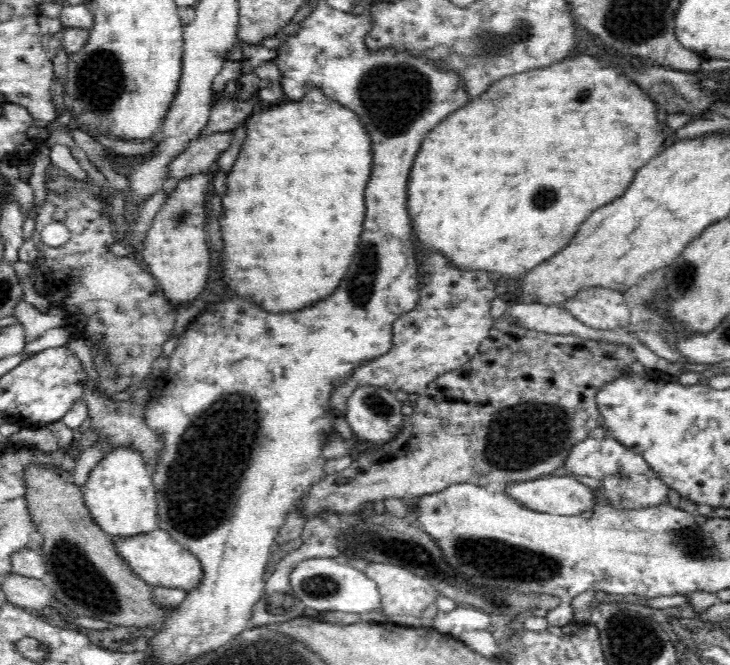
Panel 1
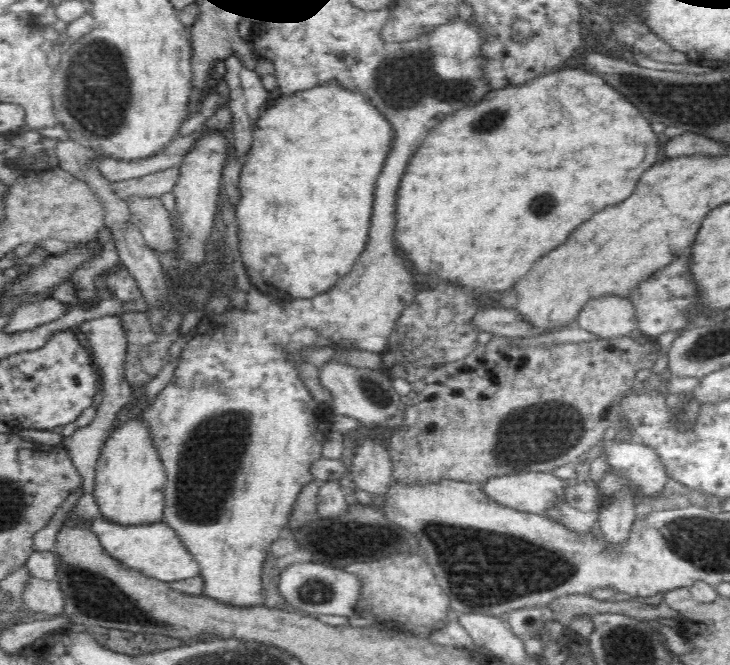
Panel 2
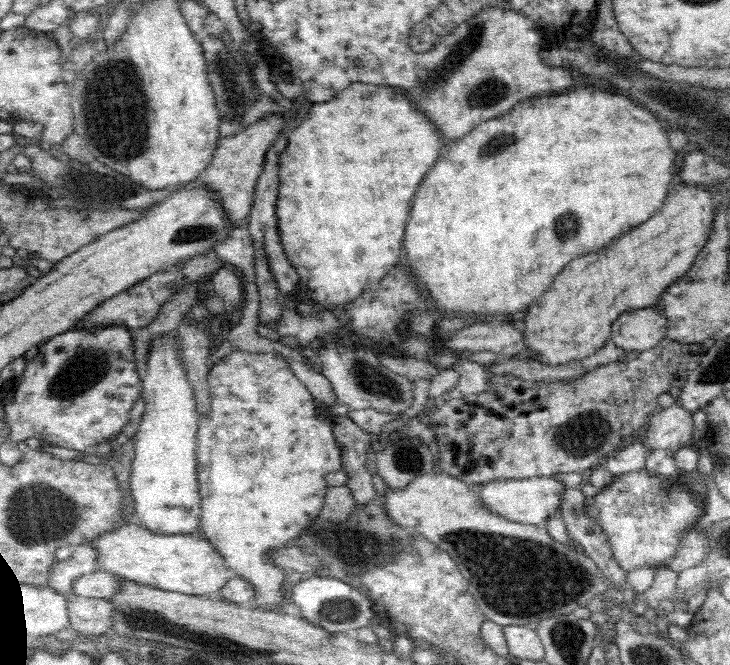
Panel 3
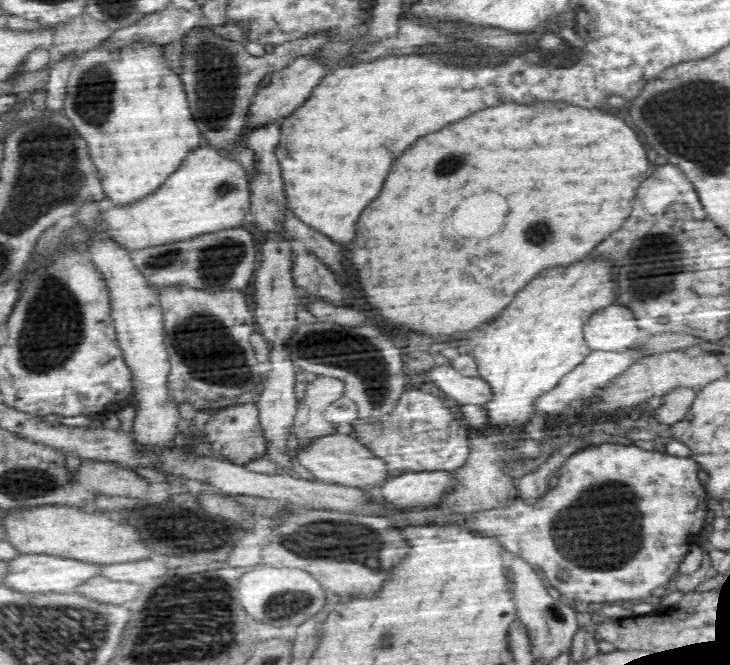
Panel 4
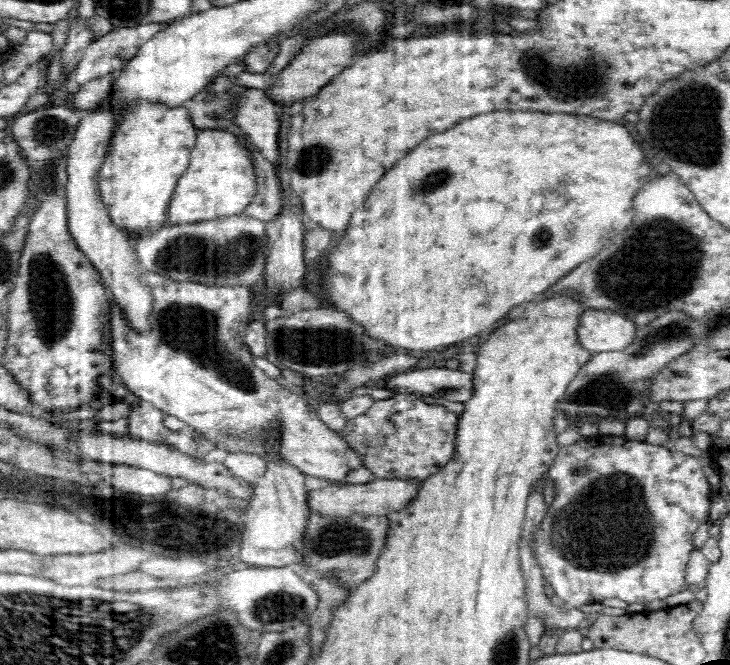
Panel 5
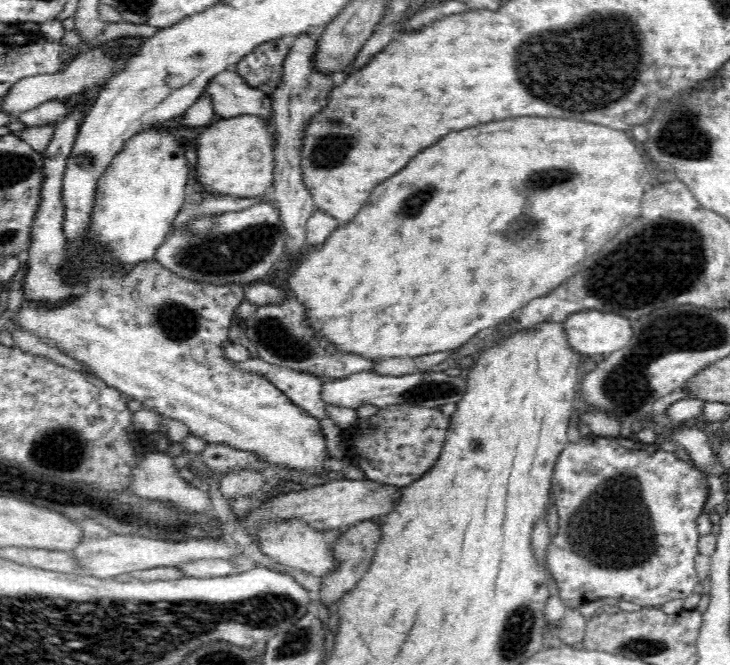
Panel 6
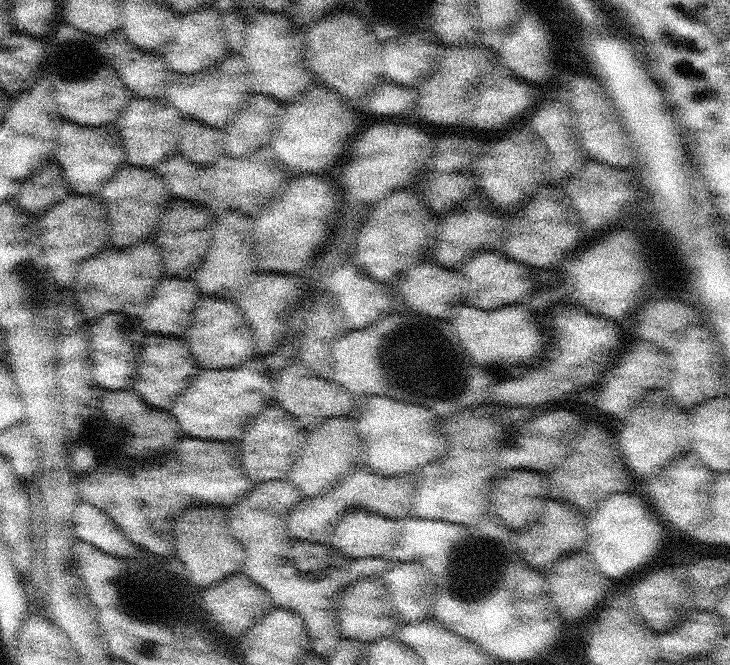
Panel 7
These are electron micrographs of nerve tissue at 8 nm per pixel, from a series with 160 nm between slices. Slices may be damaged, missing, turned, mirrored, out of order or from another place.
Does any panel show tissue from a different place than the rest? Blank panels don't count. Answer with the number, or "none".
7

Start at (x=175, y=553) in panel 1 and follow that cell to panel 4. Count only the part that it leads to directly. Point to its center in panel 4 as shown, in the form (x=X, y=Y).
(x=66, y=532)

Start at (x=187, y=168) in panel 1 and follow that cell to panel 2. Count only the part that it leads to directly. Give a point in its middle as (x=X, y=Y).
(x=162, y=182)

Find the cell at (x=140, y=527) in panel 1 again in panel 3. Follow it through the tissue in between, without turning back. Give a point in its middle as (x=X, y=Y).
(x=164, y=483)

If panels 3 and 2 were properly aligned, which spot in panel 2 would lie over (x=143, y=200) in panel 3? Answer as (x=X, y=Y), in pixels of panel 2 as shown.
(x=119, y=184)

